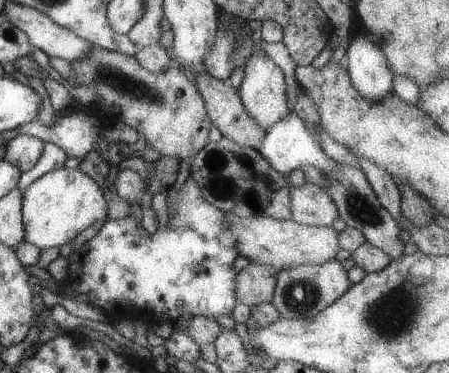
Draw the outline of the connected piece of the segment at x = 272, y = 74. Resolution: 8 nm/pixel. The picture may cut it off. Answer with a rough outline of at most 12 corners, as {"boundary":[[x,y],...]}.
{"boundary":[[264,51],[246,59],[238,92],[265,131],[291,111],[283,71]]}

